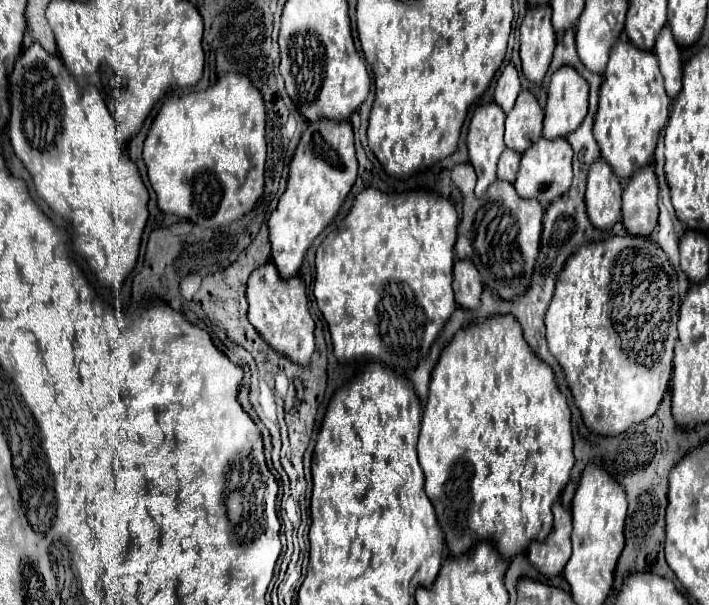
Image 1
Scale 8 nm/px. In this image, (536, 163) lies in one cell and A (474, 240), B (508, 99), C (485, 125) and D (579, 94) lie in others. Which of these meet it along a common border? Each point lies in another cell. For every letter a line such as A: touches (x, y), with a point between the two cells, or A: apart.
A: touches (527, 198)
B: apart
C: apart
D: touches (553, 139)

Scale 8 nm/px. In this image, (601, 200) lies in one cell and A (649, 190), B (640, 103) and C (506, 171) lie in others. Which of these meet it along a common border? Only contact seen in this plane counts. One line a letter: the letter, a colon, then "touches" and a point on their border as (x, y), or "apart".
A: touches (621, 201)
B: touches (612, 169)
C: apart

